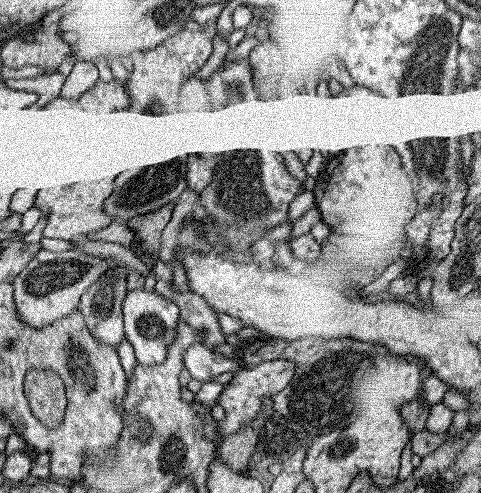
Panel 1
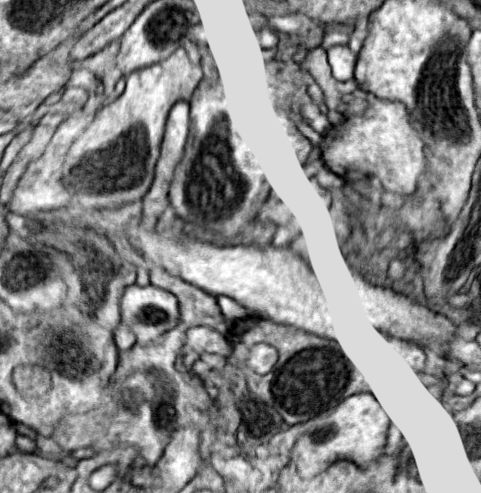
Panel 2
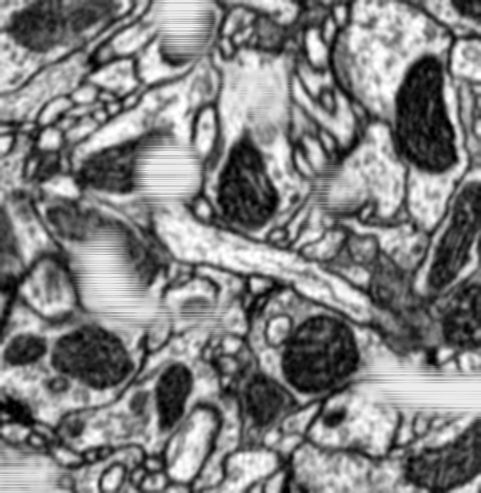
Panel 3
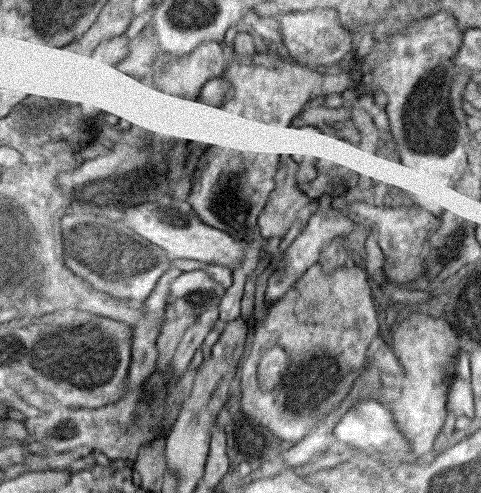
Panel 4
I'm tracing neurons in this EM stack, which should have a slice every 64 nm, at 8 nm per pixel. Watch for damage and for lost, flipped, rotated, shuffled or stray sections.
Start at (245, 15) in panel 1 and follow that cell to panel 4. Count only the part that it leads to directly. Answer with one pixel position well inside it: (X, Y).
(244, 44)

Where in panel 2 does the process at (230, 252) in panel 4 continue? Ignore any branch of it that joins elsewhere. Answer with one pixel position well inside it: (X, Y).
(275, 288)

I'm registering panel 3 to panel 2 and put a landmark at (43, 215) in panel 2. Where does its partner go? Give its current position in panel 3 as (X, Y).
(68, 208)

